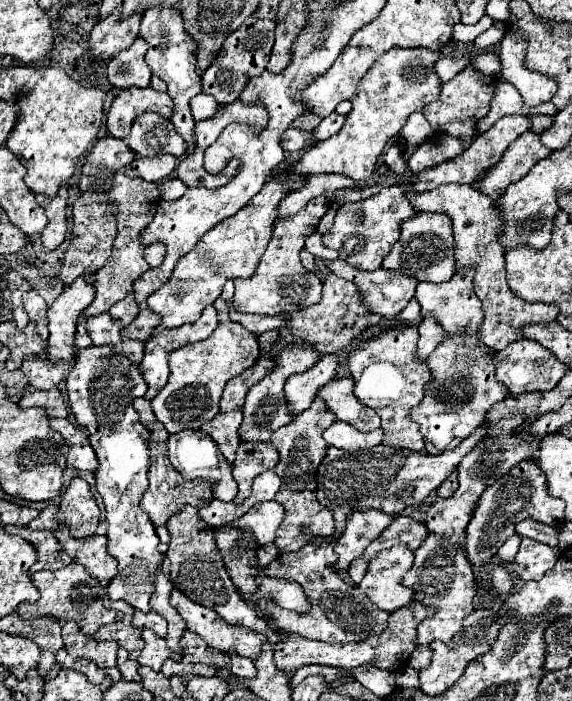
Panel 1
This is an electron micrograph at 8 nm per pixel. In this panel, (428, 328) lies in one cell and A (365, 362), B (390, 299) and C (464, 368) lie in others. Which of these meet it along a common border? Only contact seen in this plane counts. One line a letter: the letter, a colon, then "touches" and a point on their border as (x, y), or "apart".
A: touches (415, 345)
B: apart
C: touches (441, 329)

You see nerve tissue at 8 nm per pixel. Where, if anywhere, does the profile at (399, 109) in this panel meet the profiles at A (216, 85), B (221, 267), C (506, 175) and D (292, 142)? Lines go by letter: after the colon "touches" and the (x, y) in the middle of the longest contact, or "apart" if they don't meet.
A: apart
B: touches (295, 175)
C: apart
D: touches (309, 147)

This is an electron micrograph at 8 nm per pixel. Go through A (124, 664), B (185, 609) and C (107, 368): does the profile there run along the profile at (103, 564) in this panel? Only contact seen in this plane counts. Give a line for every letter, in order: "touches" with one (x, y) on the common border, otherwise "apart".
A: apart
B: apart
C: touches (112, 556)

